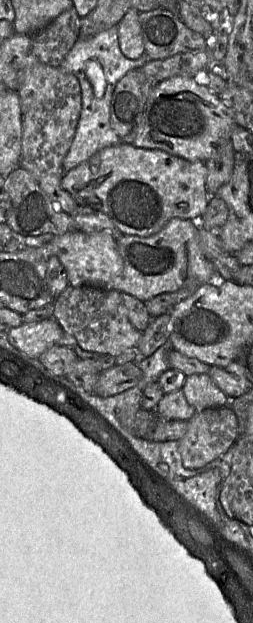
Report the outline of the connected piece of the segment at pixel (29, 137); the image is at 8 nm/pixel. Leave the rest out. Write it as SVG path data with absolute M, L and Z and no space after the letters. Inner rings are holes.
M38 62L22 82L18 95L22 119L20 167L37 181L58 209L71 214L79 205L61 186L63 160L67 155L82 110L82 92L78 78L72 73Z

